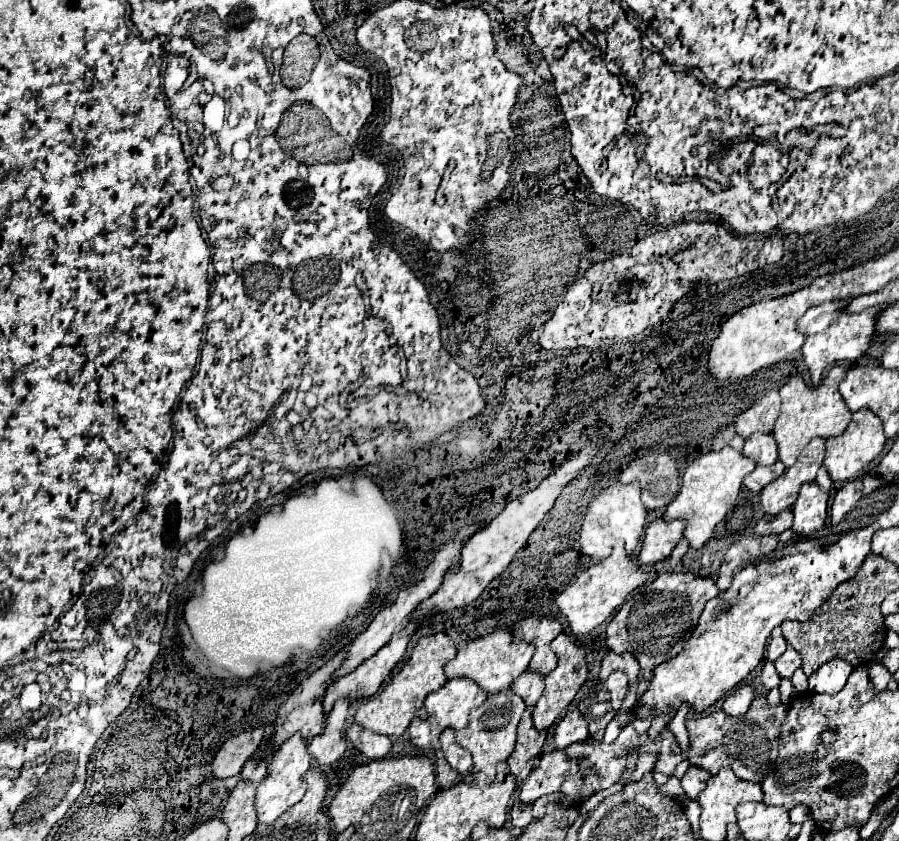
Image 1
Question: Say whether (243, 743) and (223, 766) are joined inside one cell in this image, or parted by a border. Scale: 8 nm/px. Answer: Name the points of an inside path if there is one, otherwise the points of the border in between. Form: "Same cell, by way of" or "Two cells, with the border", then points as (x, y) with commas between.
Same cell, by way of (228, 752)

